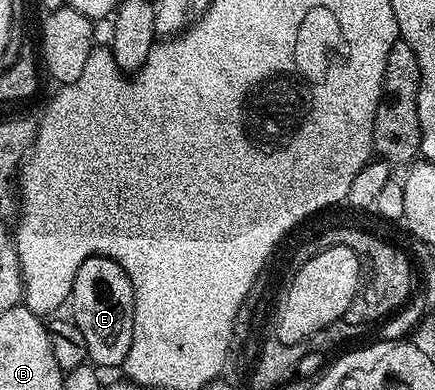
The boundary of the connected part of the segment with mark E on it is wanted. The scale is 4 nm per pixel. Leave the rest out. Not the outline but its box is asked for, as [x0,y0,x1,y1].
[68,255,134,369]

